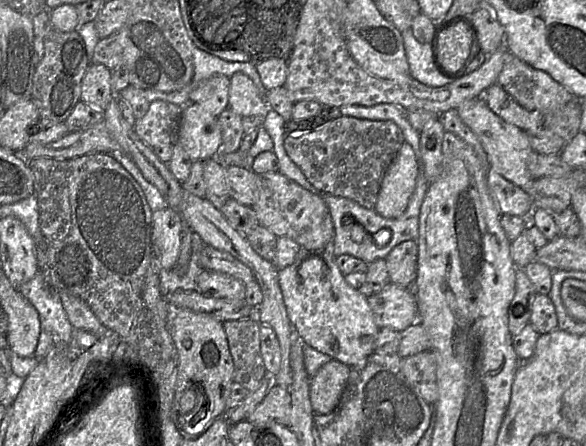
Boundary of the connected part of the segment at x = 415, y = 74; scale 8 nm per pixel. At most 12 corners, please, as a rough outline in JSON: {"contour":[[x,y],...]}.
{"contour":[[401,33],[410,76],[430,87],[455,77],[435,64],[432,43]]}

